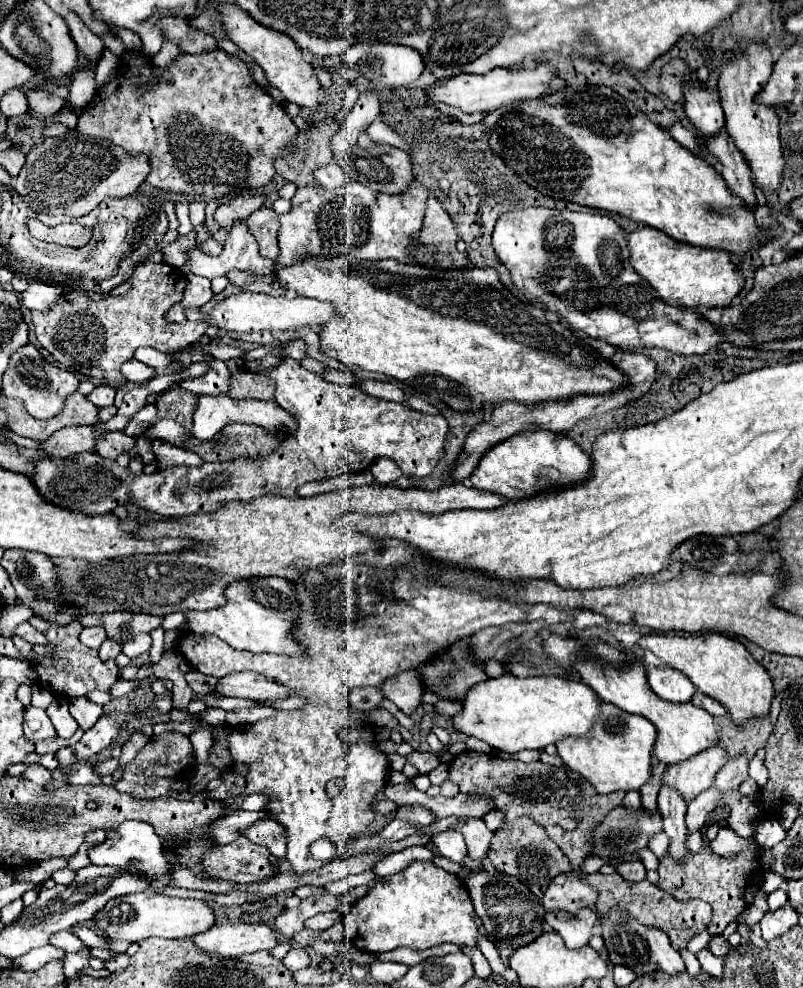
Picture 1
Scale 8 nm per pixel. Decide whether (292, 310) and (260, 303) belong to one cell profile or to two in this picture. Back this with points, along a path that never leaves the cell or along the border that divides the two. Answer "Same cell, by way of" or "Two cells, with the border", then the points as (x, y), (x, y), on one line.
Same cell, by way of (275, 308)

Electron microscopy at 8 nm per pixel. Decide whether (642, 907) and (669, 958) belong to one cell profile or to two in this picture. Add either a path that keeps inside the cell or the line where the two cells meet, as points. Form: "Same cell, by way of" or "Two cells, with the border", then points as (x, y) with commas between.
Two cells, with the border (604, 918), (618, 910), (625, 912), (628, 914), (628, 918), (639, 920), (647, 927), (656, 927), (664, 931), (669, 936), (671, 945), (680, 952)

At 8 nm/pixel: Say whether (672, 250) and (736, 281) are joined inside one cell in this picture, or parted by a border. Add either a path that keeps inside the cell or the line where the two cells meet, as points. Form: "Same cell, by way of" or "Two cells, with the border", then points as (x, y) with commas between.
Same cell, by way of (669, 259), (713, 280), (729, 275)

